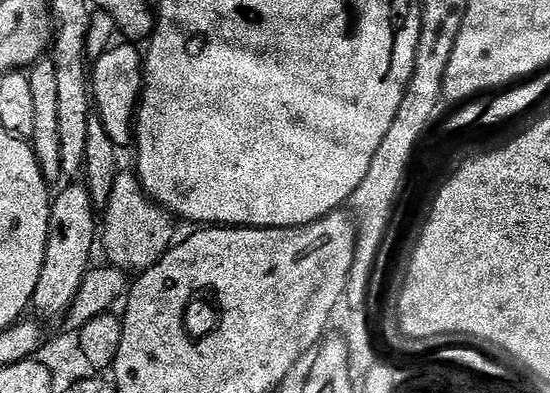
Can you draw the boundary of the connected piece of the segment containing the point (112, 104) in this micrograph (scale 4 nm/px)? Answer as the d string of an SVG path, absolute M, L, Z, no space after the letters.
M129 42L109 47L106 53L95 59L90 72L90 89L97 114L106 128L106 134L117 149L131 147L135 139L135 115L143 95L143 55L139 47Z

